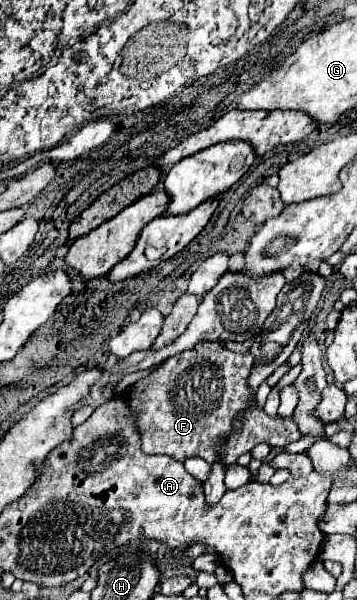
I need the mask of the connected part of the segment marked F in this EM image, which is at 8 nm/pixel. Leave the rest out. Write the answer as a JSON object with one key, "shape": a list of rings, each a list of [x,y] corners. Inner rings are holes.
{"shape":[[[198,343],[190,351],[182,351],[168,361],[164,361],[154,373],[140,379],[132,393],[132,411],[138,413],[138,429],[142,437],[142,451],[148,455],[168,455],[176,461],[184,461],[188,457],[202,457],[208,463],[214,459],[222,459],[224,465],[236,463],[236,459],[248,453],[258,443],[268,443],[270,447],[284,449],[292,441],[302,437],[298,425],[292,417],[270,417],[266,415],[254,401],[254,393],[248,385],[250,371],[254,367],[254,357],[250,353],[232,353],[224,349],[220,343]],[[240,415],[240,429],[234,429],[234,421]]]}

